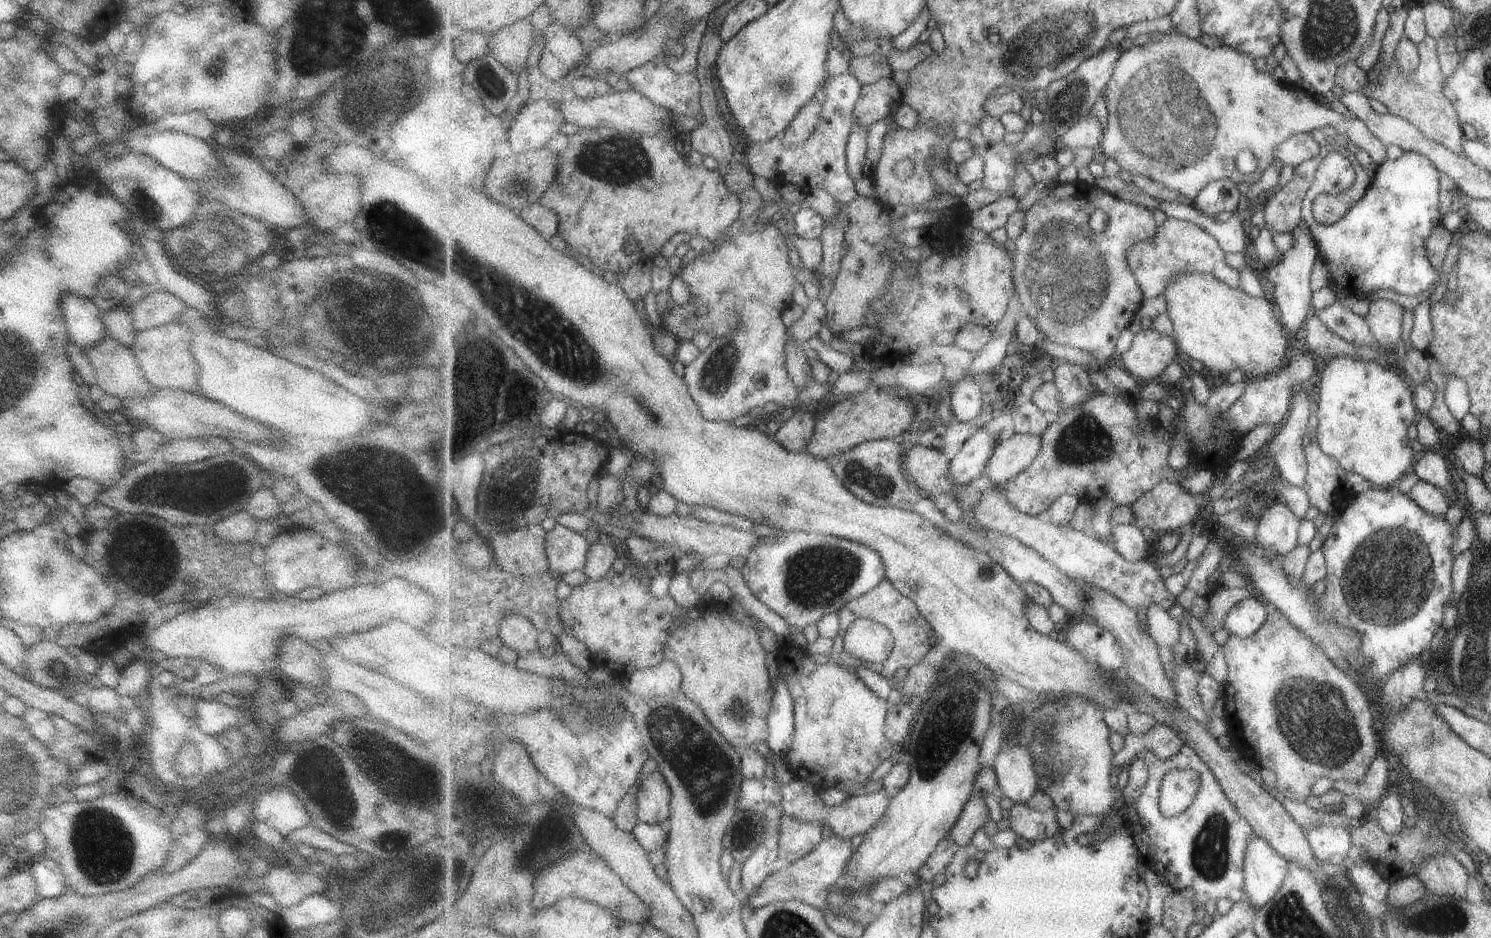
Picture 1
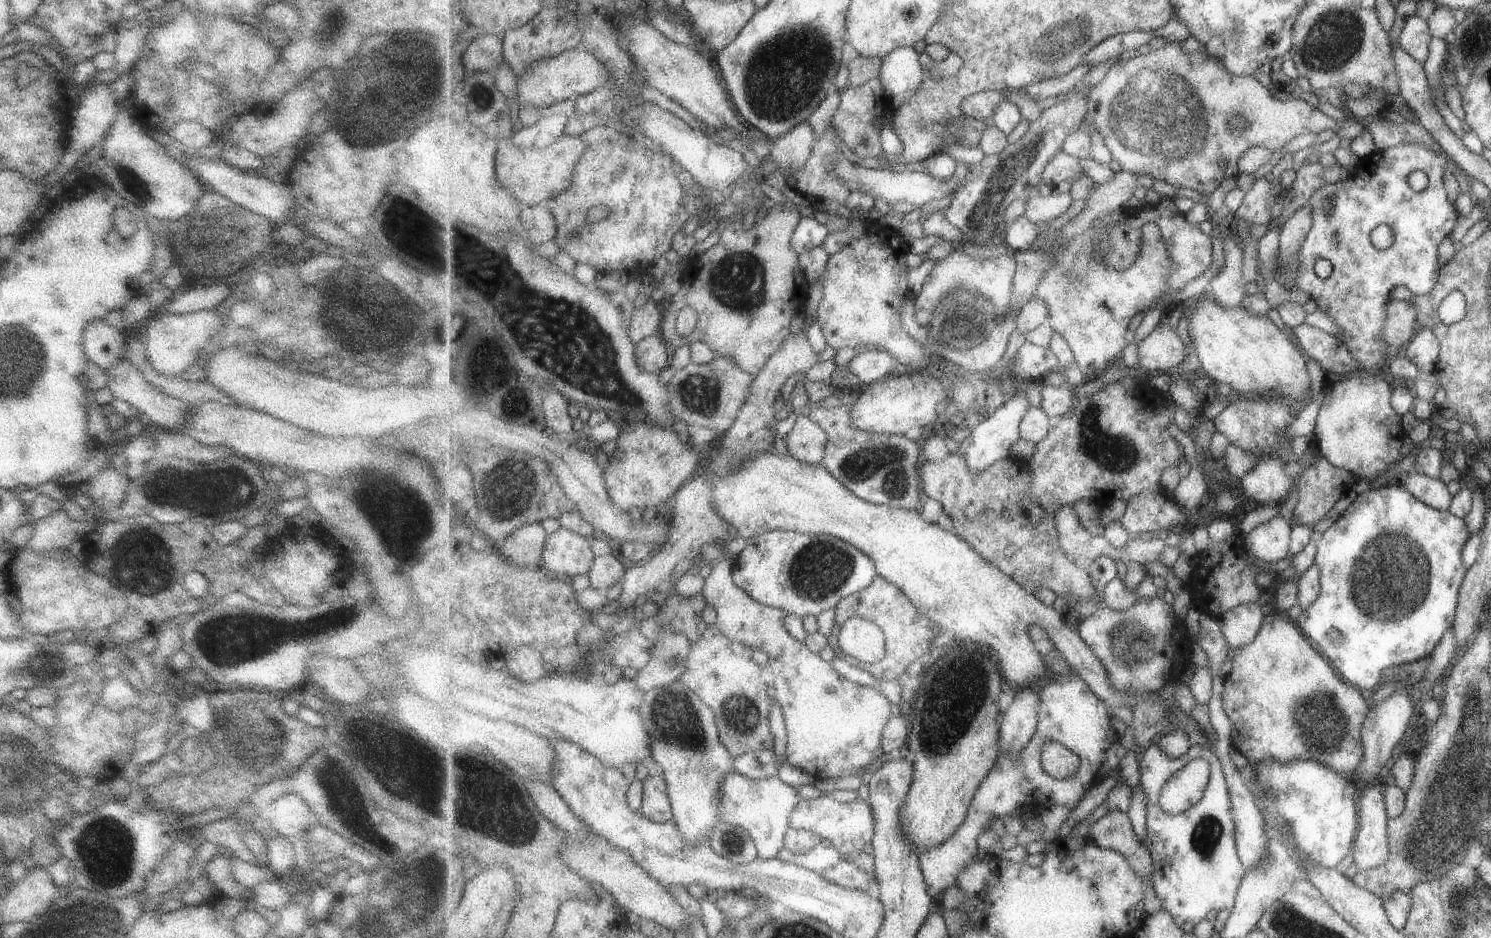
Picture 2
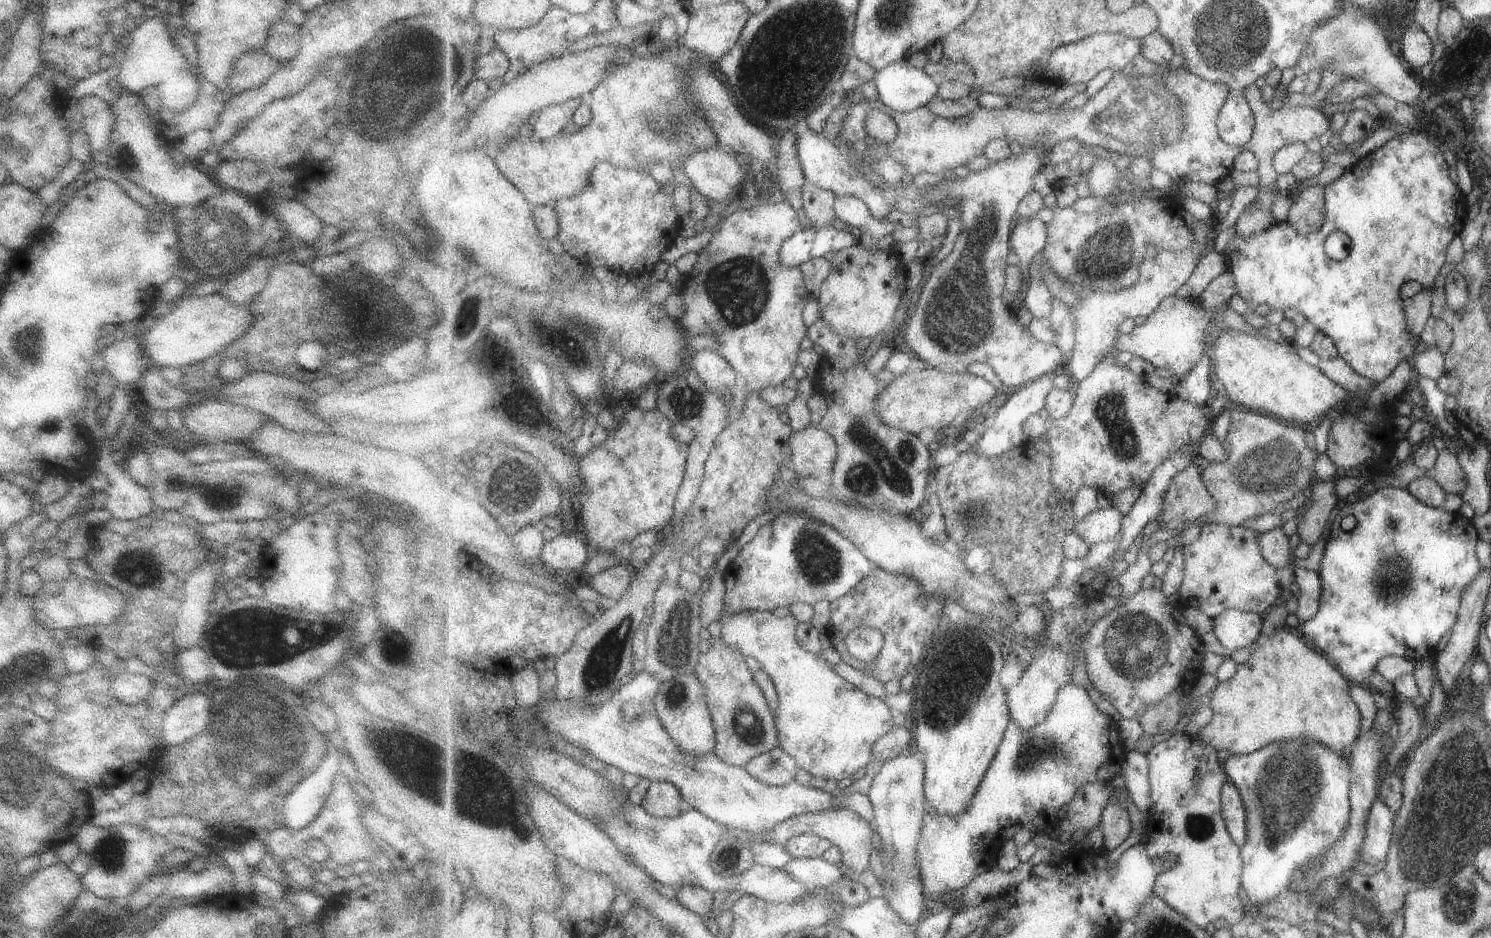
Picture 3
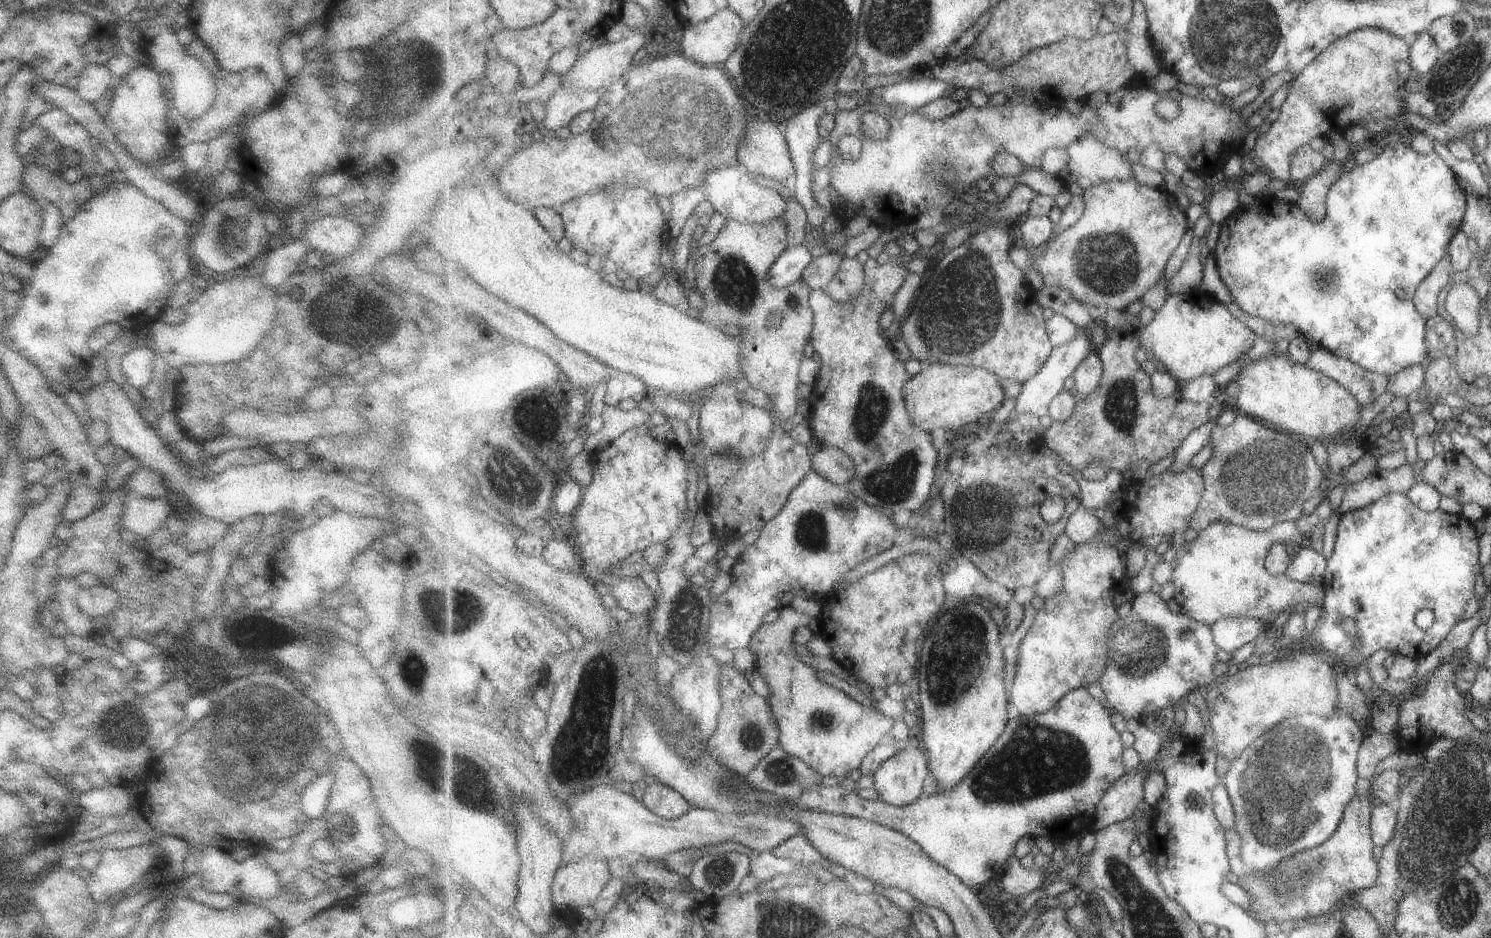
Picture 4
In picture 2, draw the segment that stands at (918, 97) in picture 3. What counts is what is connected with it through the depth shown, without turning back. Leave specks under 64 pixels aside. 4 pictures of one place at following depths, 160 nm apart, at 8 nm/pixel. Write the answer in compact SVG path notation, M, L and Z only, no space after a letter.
M899 47L884 58L879 73L894 110L918 94L924 80L920 53L912 47Z

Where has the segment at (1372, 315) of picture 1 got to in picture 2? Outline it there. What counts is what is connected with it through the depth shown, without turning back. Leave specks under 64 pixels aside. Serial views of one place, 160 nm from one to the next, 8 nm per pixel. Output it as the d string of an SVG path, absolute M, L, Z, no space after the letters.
M1389 300L1385 308L1384 328L1380 337L1393 350L1403 346L1413 336L1413 322L1416 320L1415 310L1411 302Z

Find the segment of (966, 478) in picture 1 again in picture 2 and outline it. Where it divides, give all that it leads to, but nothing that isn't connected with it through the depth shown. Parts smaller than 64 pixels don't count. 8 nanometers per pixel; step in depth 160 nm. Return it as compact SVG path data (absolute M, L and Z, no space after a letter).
M1016 392L1012 399L1006 399L991 416L970 430L969 436L963 440L957 452L966 460L972 473L983 472L998 460L1009 458L1011 447L1021 439L1020 422L1031 407L1025 395Z

